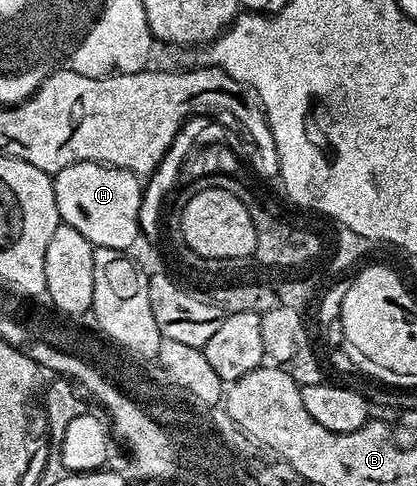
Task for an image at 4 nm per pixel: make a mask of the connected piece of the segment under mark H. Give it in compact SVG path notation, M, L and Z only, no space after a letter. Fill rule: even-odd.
M81 161L53 174L52 180L61 224L80 231L91 245L126 251L134 240L139 240L138 212L144 188L139 174L95 161Z

